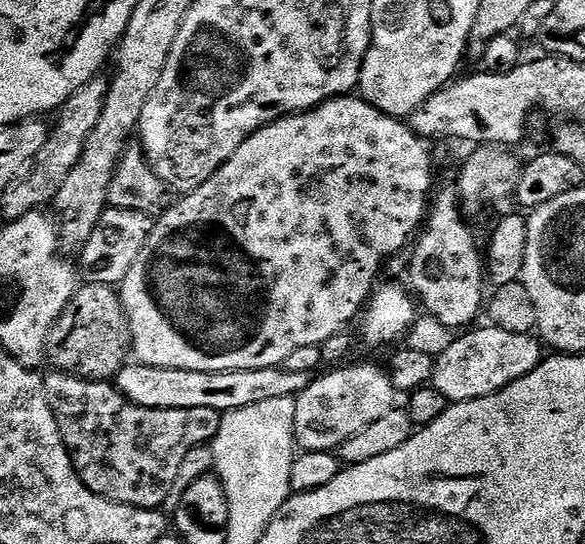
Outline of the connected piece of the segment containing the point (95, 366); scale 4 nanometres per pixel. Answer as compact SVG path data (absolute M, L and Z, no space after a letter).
M85 282L77 286L76 296L68 302L67 309L52 327L48 335L46 359L48 355L51 366L66 375L80 371L78 379L88 380L92 375L105 375L111 380L108 371L114 372L115 376L121 371L116 368L116 363L121 363L120 355L126 355L124 339L132 339L132 333L128 330L128 314L124 311L117 288Z

